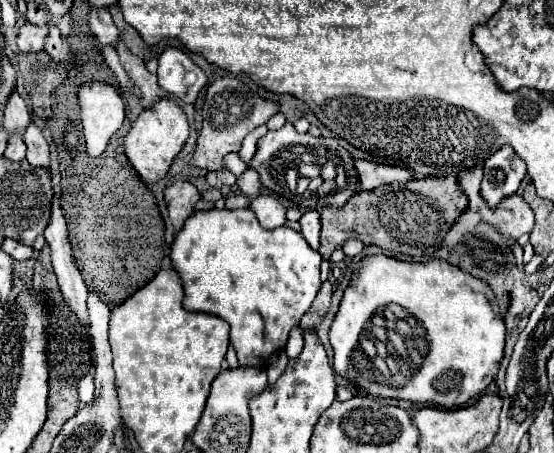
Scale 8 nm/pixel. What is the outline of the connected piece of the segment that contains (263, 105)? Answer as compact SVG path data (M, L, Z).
M219 78L207 88L203 104L203 128L197 138L197 148L193 152L191 164L205 170L221 170L221 160L229 152L239 152L243 138L257 126L267 124L267 120L279 112L279 104L265 100L257 94L243 94L243 84L235 78Z

